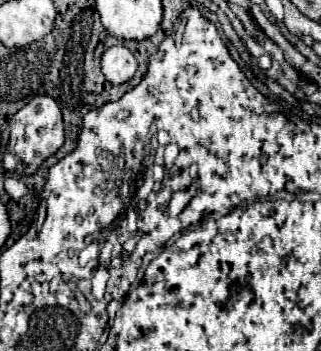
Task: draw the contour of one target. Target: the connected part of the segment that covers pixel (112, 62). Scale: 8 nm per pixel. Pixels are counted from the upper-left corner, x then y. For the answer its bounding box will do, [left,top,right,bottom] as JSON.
[101,45,137,85]

